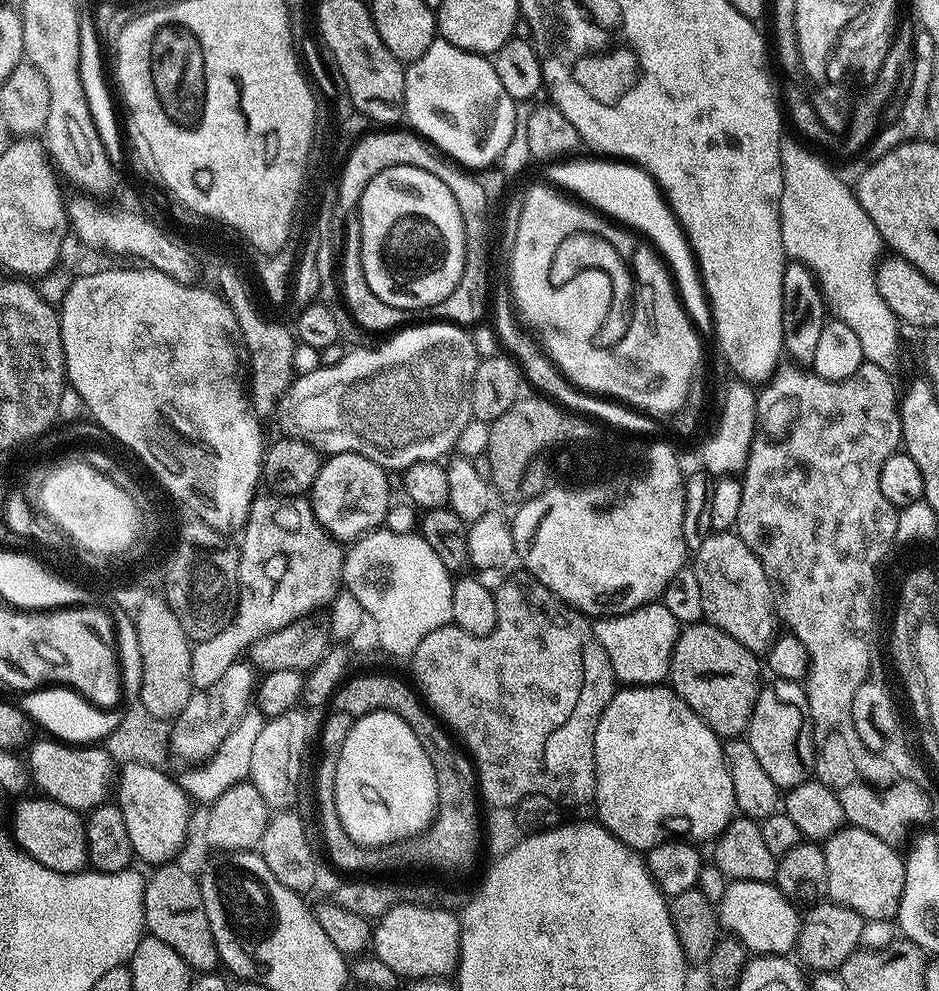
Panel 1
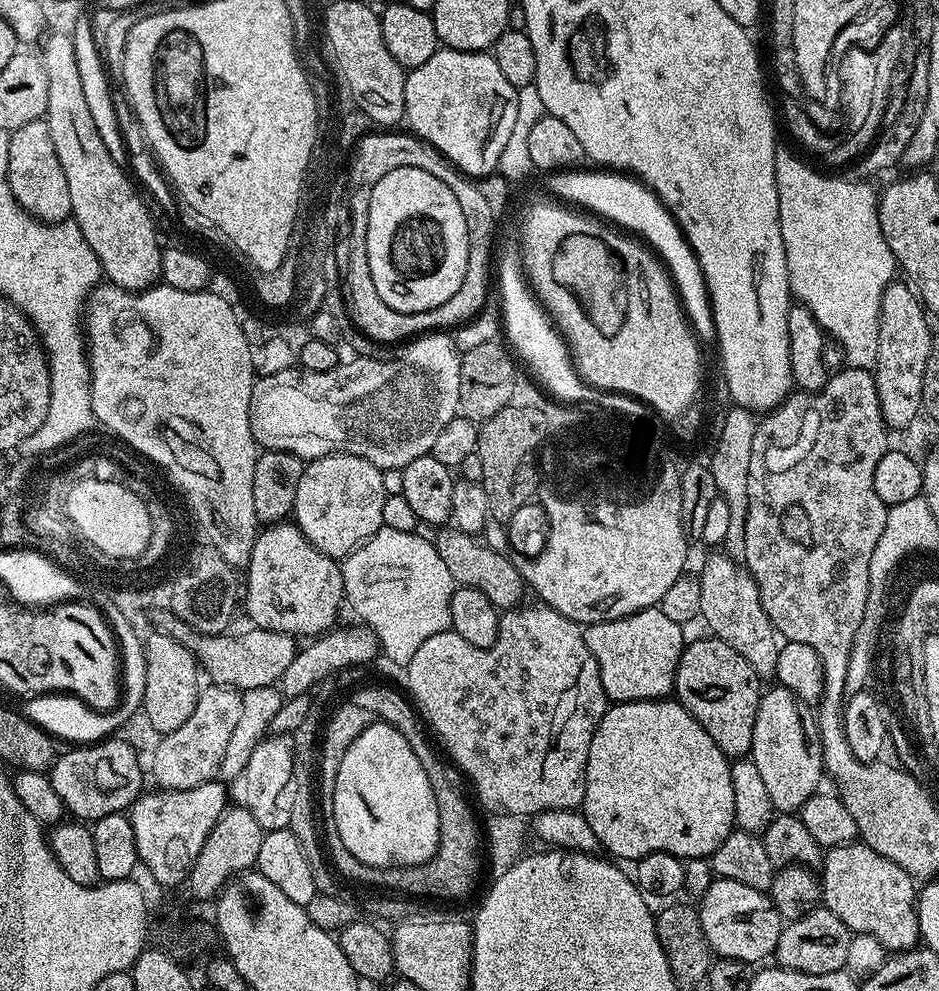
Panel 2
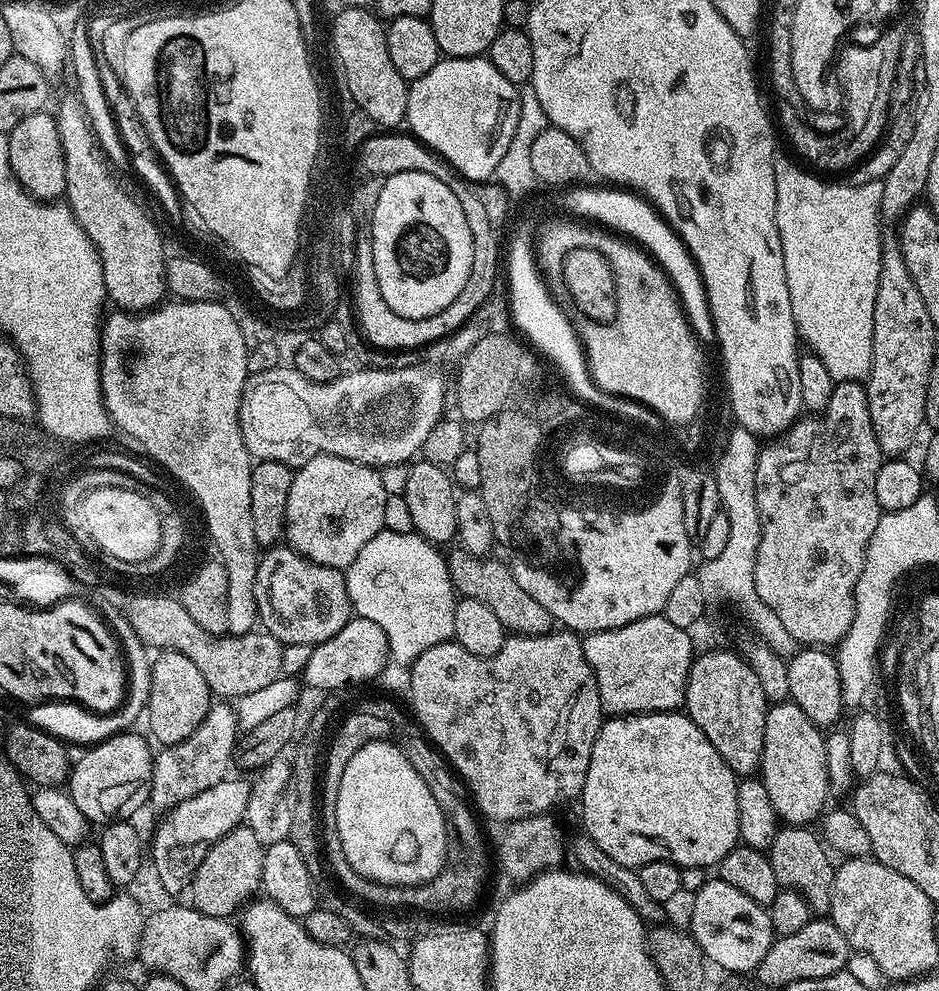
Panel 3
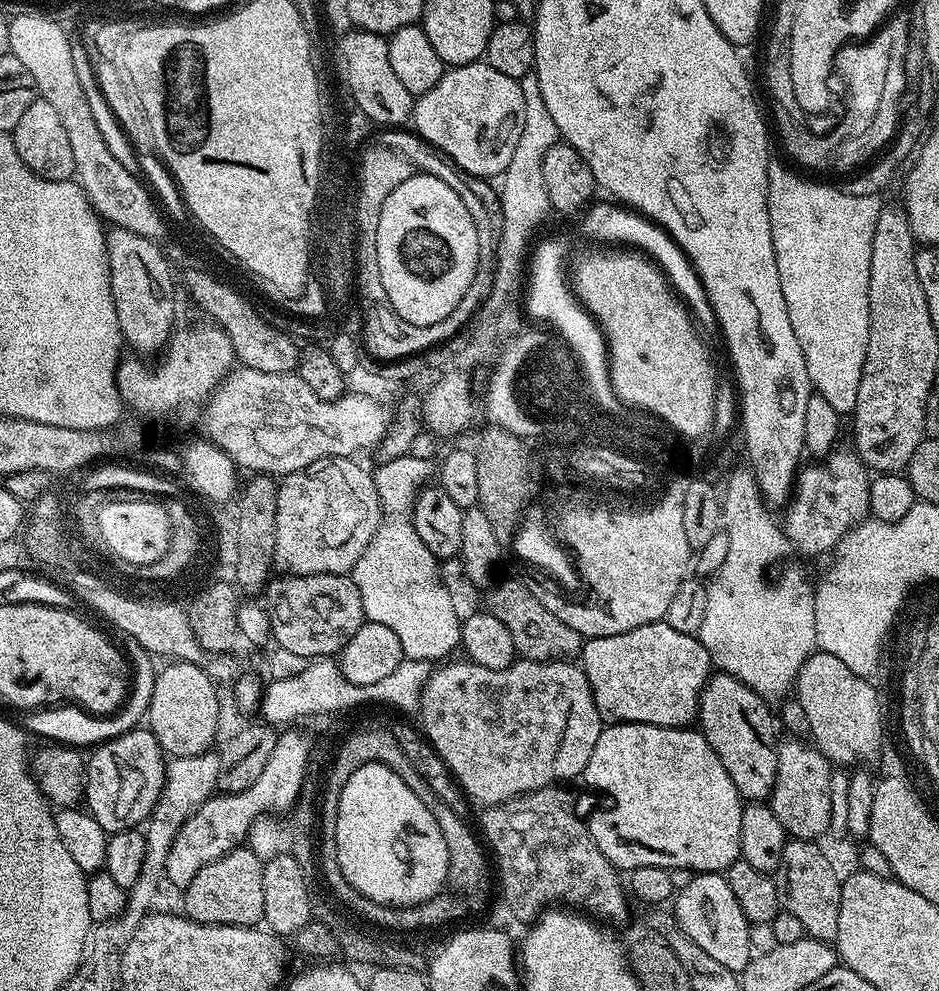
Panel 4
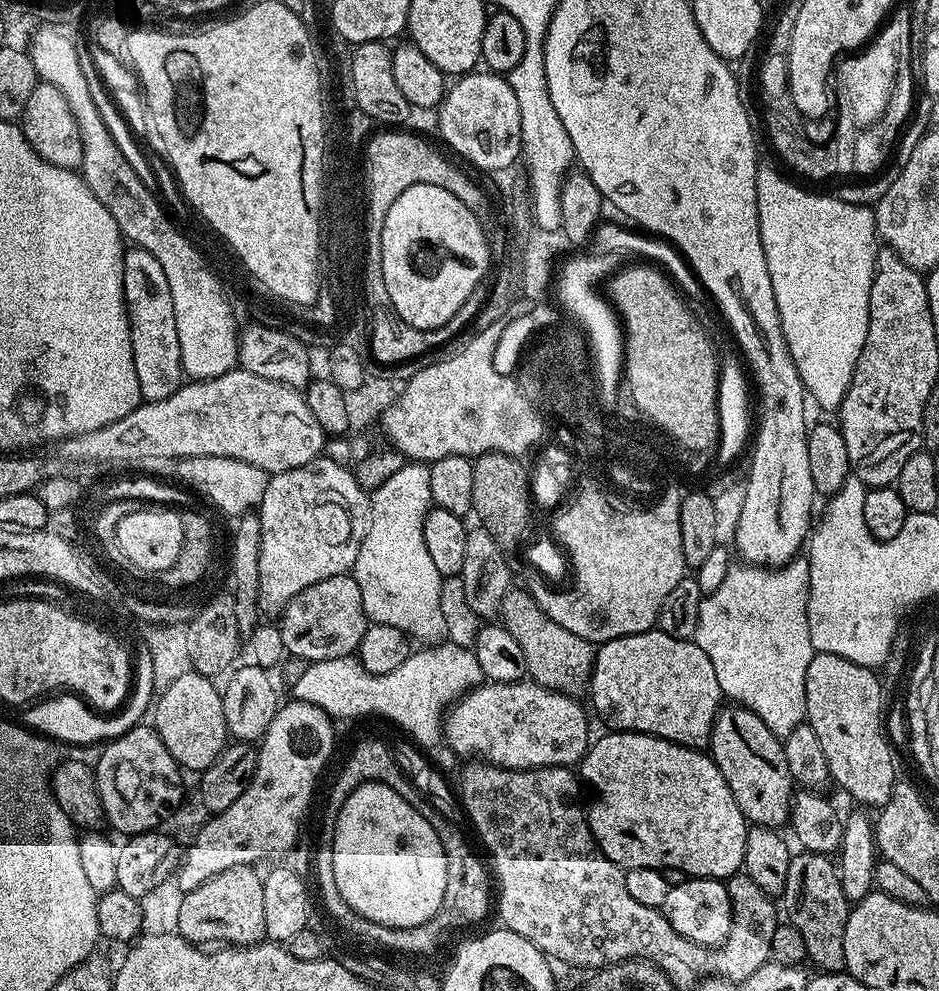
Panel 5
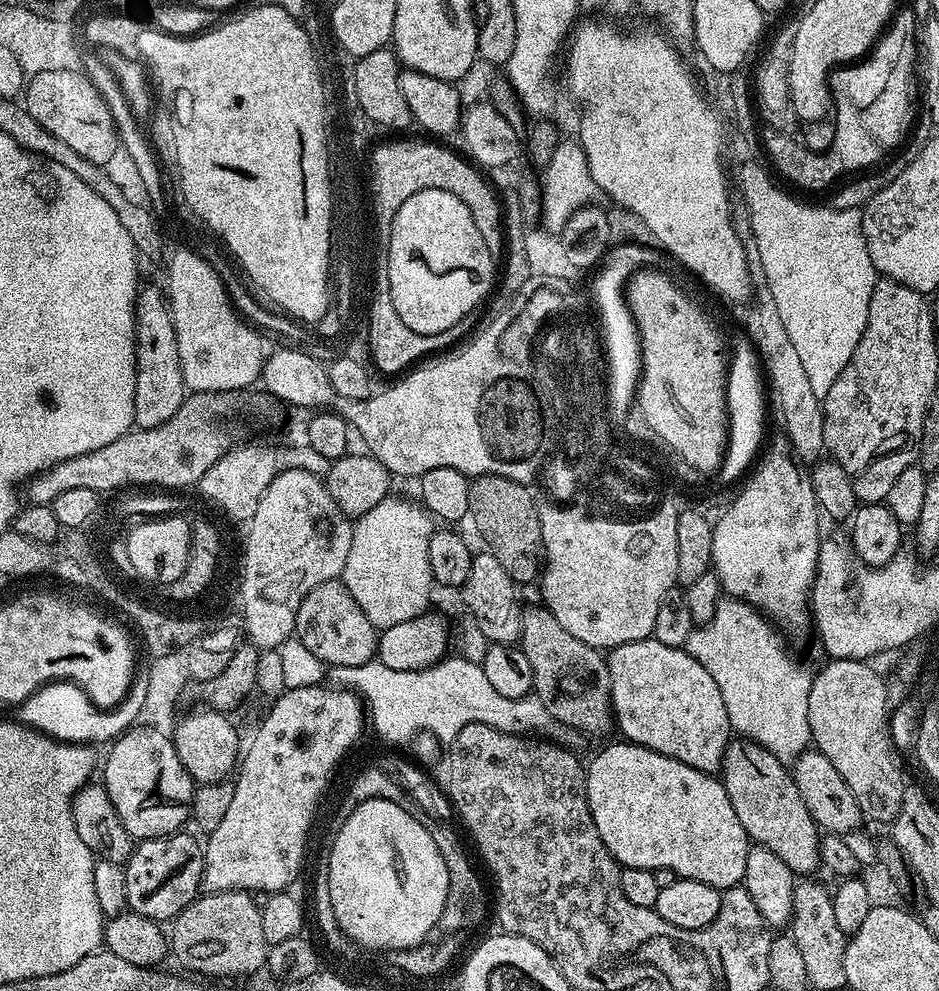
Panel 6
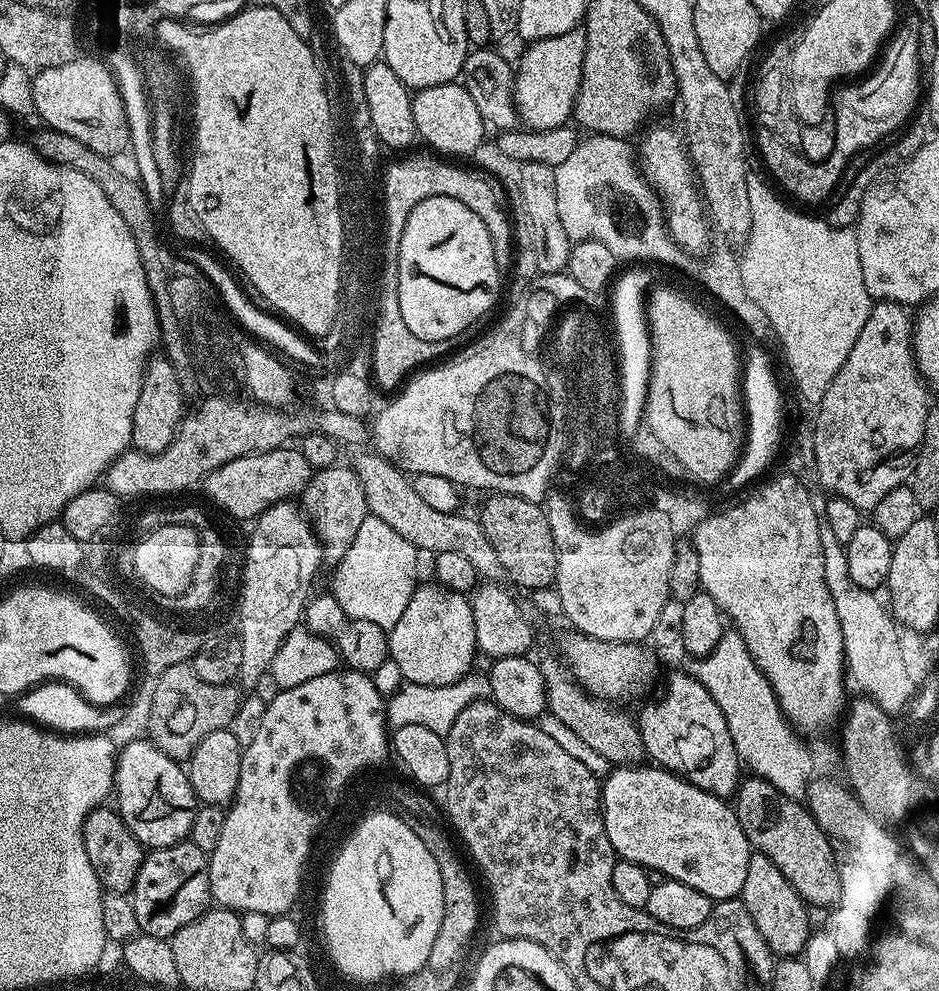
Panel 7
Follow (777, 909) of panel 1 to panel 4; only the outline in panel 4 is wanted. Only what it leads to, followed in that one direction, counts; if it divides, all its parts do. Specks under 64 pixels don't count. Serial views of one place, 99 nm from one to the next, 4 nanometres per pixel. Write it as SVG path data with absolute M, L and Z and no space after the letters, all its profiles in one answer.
M701 872L674 896L674 915L682 931L706 950L710 957L737 974L743 972L754 955L752 949L753 925L742 914L738 898L734 898L731 883L719 872Z

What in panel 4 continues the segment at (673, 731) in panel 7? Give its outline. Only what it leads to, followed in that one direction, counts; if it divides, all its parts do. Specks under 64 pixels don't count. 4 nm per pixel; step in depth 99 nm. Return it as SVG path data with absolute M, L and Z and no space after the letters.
M663 622L638 626L622 634L585 639L578 660L590 682L590 690L594 694L600 719L608 724L687 728L697 719L700 711L700 692L714 672L710 654L696 636L682 634L682 630L674 630L674 626Z

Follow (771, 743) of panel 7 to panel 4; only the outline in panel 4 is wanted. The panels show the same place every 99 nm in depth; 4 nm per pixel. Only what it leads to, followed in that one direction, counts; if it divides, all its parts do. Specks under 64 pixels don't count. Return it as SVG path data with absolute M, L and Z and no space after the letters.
M747 467L740 472L740 477L727 477L722 488L722 530L730 538L730 551L726 553L726 562L718 566L714 575L707 577L706 615L698 639L710 654L713 665L721 672L728 672L734 678L746 682L769 702L775 702L779 696L793 691L796 676L802 670L806 658L817 651L816 627L814 626L814 595L811 591L803 592L804 580L796 572L788 572L777 584L771 584L764 575L775 560L780 560L794 545L787 540L781 525L766 512L766 501L760 495L756 476Z

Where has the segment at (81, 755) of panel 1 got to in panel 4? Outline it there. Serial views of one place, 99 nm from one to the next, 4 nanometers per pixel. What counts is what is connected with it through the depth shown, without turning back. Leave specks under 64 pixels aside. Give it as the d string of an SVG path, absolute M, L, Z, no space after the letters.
M144 726L103 741L93 752L96 753L86 760L84 800L87 811L107 834L139 829L162 794L166 754L158 746L154 734Z

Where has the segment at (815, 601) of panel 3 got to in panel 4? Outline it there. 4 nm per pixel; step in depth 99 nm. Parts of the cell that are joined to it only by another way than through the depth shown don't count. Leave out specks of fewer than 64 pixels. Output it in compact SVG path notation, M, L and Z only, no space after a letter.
M837 447L819 462L801 467L794 491L786 505L782 527L784 535L804 556L831 553L851 528L869 515L868 485L870 469L851 447Z

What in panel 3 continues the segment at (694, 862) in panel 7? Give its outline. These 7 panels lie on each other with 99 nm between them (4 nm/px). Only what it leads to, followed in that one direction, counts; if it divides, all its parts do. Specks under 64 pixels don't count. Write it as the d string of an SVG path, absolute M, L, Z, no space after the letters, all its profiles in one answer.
M683 711L675 712L638 712L635 716L614 716L605 719L598 730L598 738L594 738L594 750L590 754L590 766L586 770L584 789L578 797L579 803L584 803L584 828L586 835L602 850L624 867L640 869L646 862L668 860L681 869L713 868L715 869L730 850L740 844L740 831L738 830L738 790L736 789L738 777L736 773L726 766L722 754L710 746L710 738L702 734L700 727L694 723Z

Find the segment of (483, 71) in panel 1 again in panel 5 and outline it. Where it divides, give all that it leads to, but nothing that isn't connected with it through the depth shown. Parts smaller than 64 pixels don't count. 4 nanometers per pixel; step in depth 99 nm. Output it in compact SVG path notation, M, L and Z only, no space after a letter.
M465 73L447 89L436 112L438 128L443 140L470 163L486 172L500 172L518 158L516 141L521 130L518 98L503 75L478 73Z

